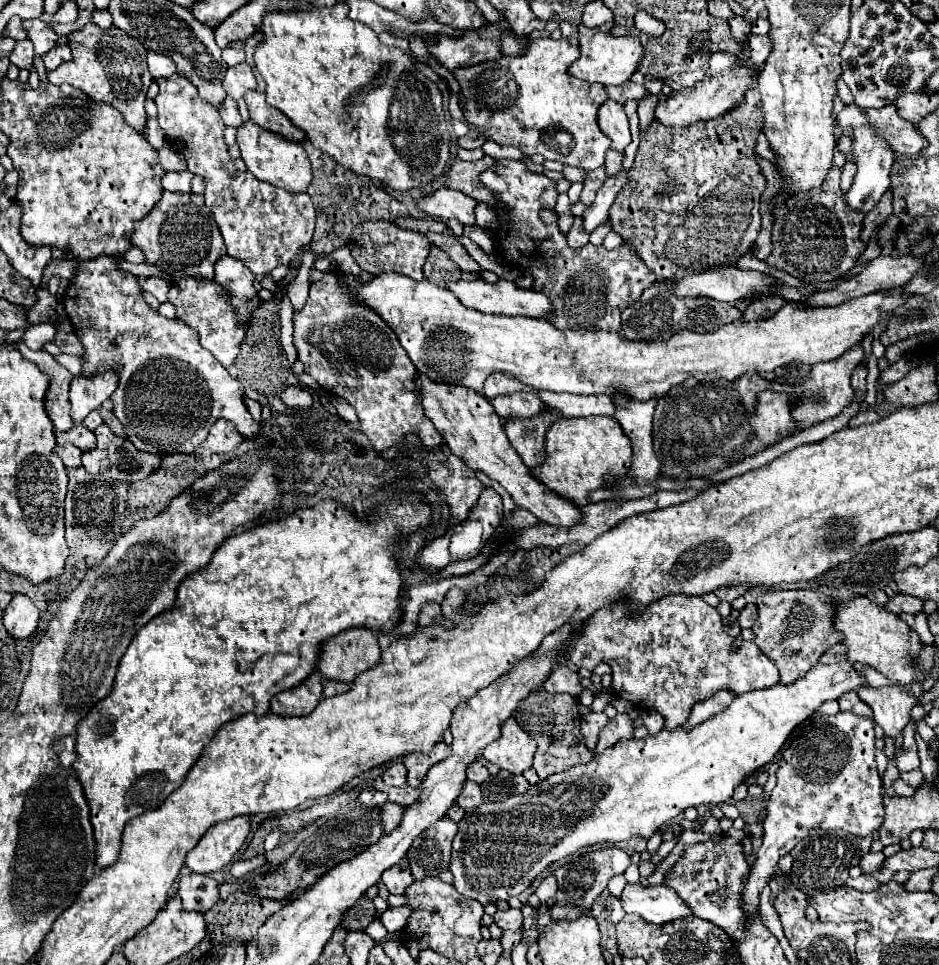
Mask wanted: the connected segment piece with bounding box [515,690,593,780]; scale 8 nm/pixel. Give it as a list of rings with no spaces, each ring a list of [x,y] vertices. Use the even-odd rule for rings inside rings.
[[[543,690],[533,692],[533,694],[529,694],[529,698],[525,698],[519,704],[519,708],[515,712],[515,720],[519,722],[521,728],[525,728],[531,736],[537,738],[537,752],[535,752],[533,768],[537,770],[541,780],[549,778],[551,774],[563,772],[563,770],[567,770],[575,764],[585,764],[593,758],[593,754],[585,748],[585,742],[583,742],[581,732],[579,732],[581,716],[579,716],[579,710],[577,710],[577,700],[569,694],[549,696]],[[539,706],[543,706],[547,714],[541,714]]]

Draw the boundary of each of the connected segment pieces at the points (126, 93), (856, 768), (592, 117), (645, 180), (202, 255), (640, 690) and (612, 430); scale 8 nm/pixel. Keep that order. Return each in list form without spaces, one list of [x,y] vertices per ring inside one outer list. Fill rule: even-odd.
[[[87,24],[83,30],[69,34],[71,38],[71,52],[73,62],[65,62],[57,66],[53,72],[47,74],[49,82],[55,86],[69,84],[73,88],[79,88],[85,92],[93,102],[105,102],[115,106],[123,118],[125,124],[133,126],[139,134],[147,132],[147,112],[145,112],[145,94],[149,84],[153,82],[153,76],[147,68],[147,50],[137,42],[135,38],[129,38],[119,28],[107,28],[101,30],[95,24]]]
[[[839,712],[835,716],[815,714],[809,720],[821,720],[821,726],[809,730],[809,750],[789,746],[781,756],[777,784],[769,798],[767,820],[763,822],[765,838],[741,894],[745,914],[759,910],[759,894],[777,876],[779,858],[789,854],[811,828],[841,828],[855,836],[869,836],[879,834],[885,818],[883,780],[875,764],[875,722],[853,712]]]
[[[539,36],[531,40],[523,56],[501,56],[499,60],[481,62],[477,66],[455,70],[455,78],[465,94],[463,114],[465,120],[477,126],[487,140],[495,140],[501,146],[515,146],[523,154],[541,154],[545,160],[557,160],[565,166],[577,166],[585,172],[603,166],[605,152],[611,140],[599,130],[597,110],[607,100],[607,90],[601,84],[587,84],[567,74],[567,68],[579,58],[579,48],[569,44],[565,38],[553,40],[549,36]],[[511,74],[517,84],[517,96],[511,100]]]
[[[757,82],[745,102],[717,120],[695,122],[693,126],[661,126],[651,122],[647,130],[639,130],[641,144],[631,166],[629,182],[617,194],[609,208],[609,222],[625,244],[631,244],[641,260],[655,272],[657,280],[683,278],[687,274],[705,272],[711,268],[735,266],[747,254],[751,242],[761,230],[759,202],[767,186],[755,160],[755,138],[763,128],[761,98]]]
[[[163,190],[161,200],[153,206],[153,210],[143,220],[135,222],[131,244],[143,250],[147,264],[157,266],[173,278],[191,276],[211,280],[217,258],[225,256],[225,244],[213,212],[205,206],[203,196],[193,192],[173,194]]]
[[[669,594],[661,600],[645,608],[639,616],[625,616],[625,608],[601,608],[597,610],[583,632],[573,642],[569,650],[569,660],[579,668],[593,670],[597,664],[605,662],[613,670],[613,690],[617,696],[629,700],[637,708],[657,710],[665,718],[665,728],[673,730],[683,726],[689,718],[693,704],[699,700],[711,698],[717,690],[727,688],[735,694],[743,694],[749,690],[771,688],[779,682],[779,670],[773,662],[757,648],[755,642],[749,642],[749,648],[733,650],[733,638],[723,630],[721,616],[717,608],[709,606],[701,596],[685,596],[685,594]]]
[[[609,416],[561,418],[545,436],[545,460],[531,474],[549,490],[567,496],[577,506],[587,504],[589,492],[603,486],[603,476],[625,476],[631,466],[631,442],[619,422]]]

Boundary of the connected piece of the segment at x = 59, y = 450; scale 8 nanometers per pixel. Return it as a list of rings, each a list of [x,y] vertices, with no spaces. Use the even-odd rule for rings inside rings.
[[[65,444],[65,446],[57,446],[55,448],[55,454],[63,460],[65,468],[77,468],[81,466],[81,450],[77,446],[71,446],[71,444]]]

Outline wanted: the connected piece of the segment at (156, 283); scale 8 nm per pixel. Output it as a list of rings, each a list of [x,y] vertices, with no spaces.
[[[139,276],[139,286],[141,286],[141,290],[143,292],[149,292],[149,294],[153,294],[159,302],[165,302],[167,300],[167,292],[169,292],[169,282],[165,280],[165,278],[161,278],[161,276],[149,276],[149,278],[145,278],[145,276]]]

